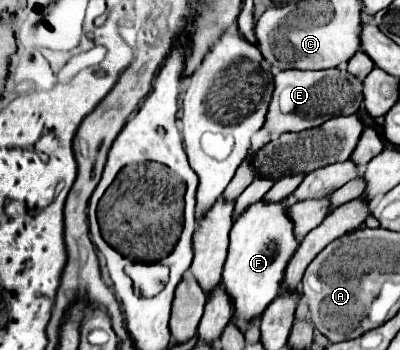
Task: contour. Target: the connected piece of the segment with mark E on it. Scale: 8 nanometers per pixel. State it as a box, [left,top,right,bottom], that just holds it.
[261,68,363,138]

